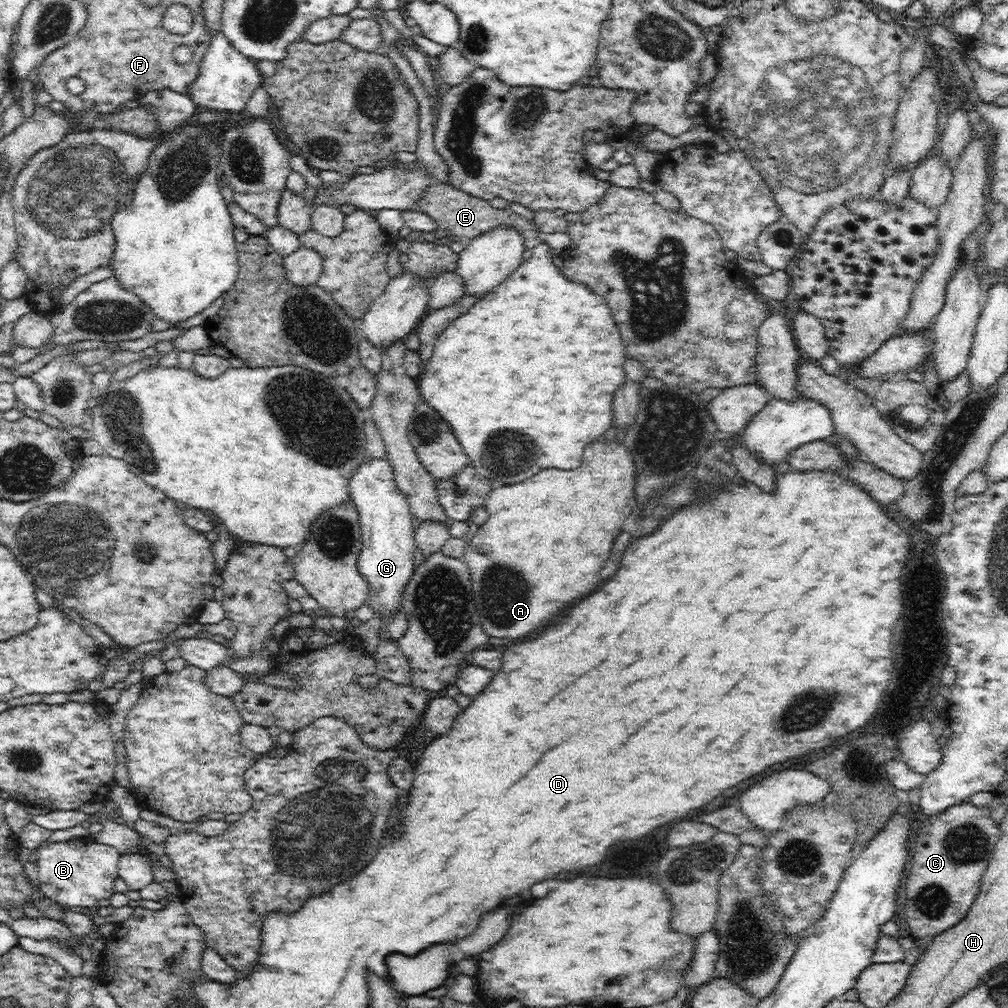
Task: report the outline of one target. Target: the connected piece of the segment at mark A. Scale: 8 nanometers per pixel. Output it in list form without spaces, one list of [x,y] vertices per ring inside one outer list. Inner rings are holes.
[[[594,440],[586,446],[584,450],[584,458],[582,458],[582,466],[576,470],[556,470],[556,468],[547,468],[534,474],[530,478],[510,484],[506,486],[494,485],[489,492],[485,501],[484,508],[489,514],[485,524],[479,526],[477,533],[471,538],[466,545],[465,553],[462,556],[464,562],[469,566],[471,572],[471,581],[473,586],[473,599],[477,611],[479,612],[479,620],[484,632],[488,636],[498,636],[498,638],[526,638],[536,626],[540,626],[544,620],[552,620],[554,616],[558,616],[560,612],[564,612],[568,606],[572,606],[572,600],[580,600],[584,596],[588,596],[592,590],[598,588],[600,584],[600,570],[604,566],[604,562],[610,556],[612,544],[616,540],[616,536],[622,532],[626,518],[632,514],[634,506],[636,506],[636,498],[634,498],[634,484],[636,484],[636,466],[632,454],[626,450],[626,446],[618,440],[612,442],[602,442],[602,440]]]

